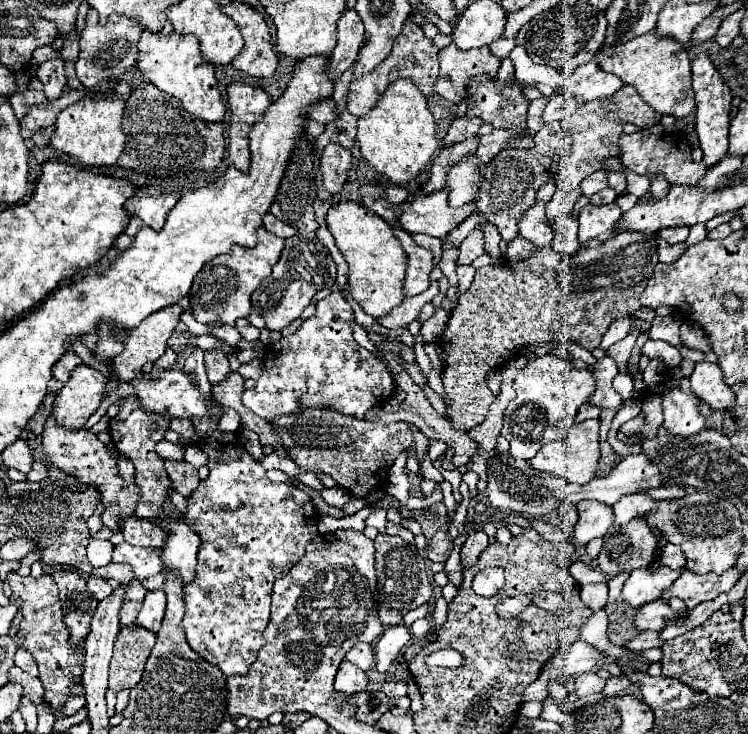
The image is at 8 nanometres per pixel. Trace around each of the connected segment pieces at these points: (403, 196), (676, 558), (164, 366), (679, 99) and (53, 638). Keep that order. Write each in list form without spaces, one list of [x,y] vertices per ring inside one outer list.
[[[390,186],[388,188],[388,200],[392,202],[392,204],[402,204],[402,202],[406,202],[408,200],[408,190],[404,188],[404,186]]]
[[[666,544],[664,554],[662,554],[662,558],[660,558],[660,564],[662,564],[662,566],[670,566],[670,568],[674,568],[674,570],[682,570],[682,568],[686,566],[686,556],[684,556],[684,552],[682,552],[678,546]]]
[[[166,348],[166,352],[154,362],[154,372],[162,372],[162,370],[168,370],[172,368],[172,364],[176,362],[176,352],[172,348]]]
[[[654,32],[636,36],[626,44],[618,46],[614,52],[600,52],[598,66],[604,72],[616,74],[624,84],[630,84],[638,90],[642,100],[652,106],[660,114],[670,114],[674,118],[686,118],[694,108],[694,92],[692,92],[692,72],[690,58],[686,46],[670,40],[670,36],[656,36]]]
[[[10,572],[8,582],[12,588],[12,596],[20,600],[20,608],[24,614],[20,626],[20,640],[22,640],[22,648],[26,648],[38,662],[38,670],[40,670],[38,678],[44,686],[44,700],[54,708],[62,708],[66,698],[70,696],[70,684],[82,680],[82,656],[86,654],[86,650],[84,646],[72,646],[72,642],[68,642],[70,634],[68,634],[68,626],[64,624],[58,586],[54,584],[50,574],[44,574],[42,578],[32,578]]]

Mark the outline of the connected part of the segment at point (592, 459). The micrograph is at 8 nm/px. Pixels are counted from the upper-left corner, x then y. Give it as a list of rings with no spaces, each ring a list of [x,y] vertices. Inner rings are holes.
[[[586,420],[570,428],[566,440],[554,440],[540,448],[540,452],[530,460],[532,468],[548,474],[556,474],[566,478],[568,482],[586,484],[596,476],[596,466],[600,460],[600,442],[598,442],[598,428],[600,420]]]

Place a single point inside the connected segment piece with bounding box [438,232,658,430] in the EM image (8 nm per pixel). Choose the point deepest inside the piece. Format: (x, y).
(545, 297)

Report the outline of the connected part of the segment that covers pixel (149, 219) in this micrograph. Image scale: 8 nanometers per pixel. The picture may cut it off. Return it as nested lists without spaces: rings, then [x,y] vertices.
[[[170,192],[162,196],[146,196],[146,194],[134,194],[126,200],[124,208],[132,214],[142,218],[142,222],[154,230],[162,230],[168,212],[178,202],[180,192]]]

